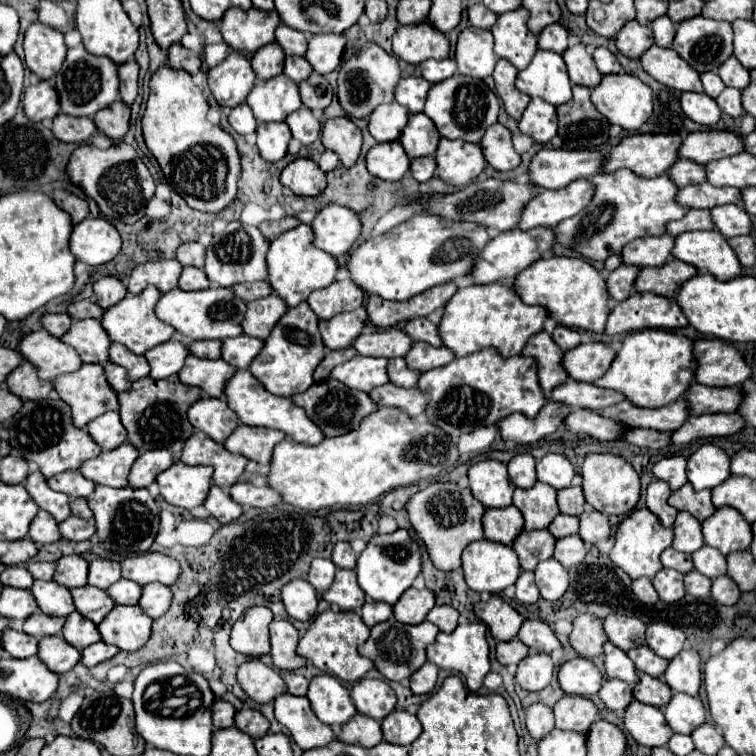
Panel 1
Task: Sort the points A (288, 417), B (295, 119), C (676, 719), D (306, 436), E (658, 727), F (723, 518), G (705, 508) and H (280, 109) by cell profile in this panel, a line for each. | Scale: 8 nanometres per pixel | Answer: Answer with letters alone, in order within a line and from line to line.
A D
B
C
E
F
G
H

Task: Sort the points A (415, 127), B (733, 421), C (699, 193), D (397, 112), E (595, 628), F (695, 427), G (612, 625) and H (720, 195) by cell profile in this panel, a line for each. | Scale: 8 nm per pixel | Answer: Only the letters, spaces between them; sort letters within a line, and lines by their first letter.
A
B F
C H
D
E
G

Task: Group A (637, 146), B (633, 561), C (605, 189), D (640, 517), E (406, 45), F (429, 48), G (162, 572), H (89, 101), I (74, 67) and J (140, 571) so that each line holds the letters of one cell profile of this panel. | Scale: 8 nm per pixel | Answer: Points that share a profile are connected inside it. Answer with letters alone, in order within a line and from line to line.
A
B D
C
E F
G J
H I

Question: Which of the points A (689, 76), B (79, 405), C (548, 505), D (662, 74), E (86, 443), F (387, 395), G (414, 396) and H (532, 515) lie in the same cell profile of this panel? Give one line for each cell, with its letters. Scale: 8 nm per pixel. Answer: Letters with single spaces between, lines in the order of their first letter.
A D
B
C H
E
F G

